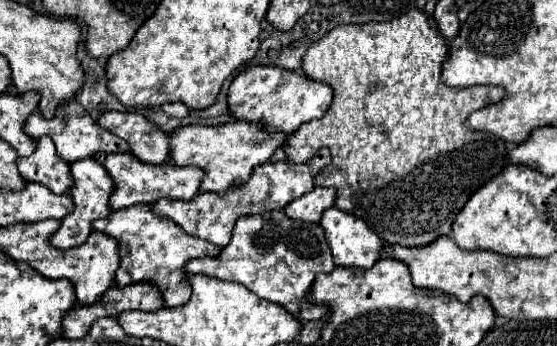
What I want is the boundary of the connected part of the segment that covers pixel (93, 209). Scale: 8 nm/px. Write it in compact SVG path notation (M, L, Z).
M86 157L86 159L78 159L78 161L70 163L70 173L72 173L74 185L70 187L68 193L70 193L70 197L74 201L74 211L70 215L66 215L60 221L60 229L54 231L54 235L50 235L50 245L60 247L60 249L70 249L70 247L76 247L76 245L86 241L86 237L92 231L90 223L94 219L102 219L104 215L110 213L108 197L114 191L114 183L112 183L110 175L106 173L106 169L100 163L96 163L96 159Z

